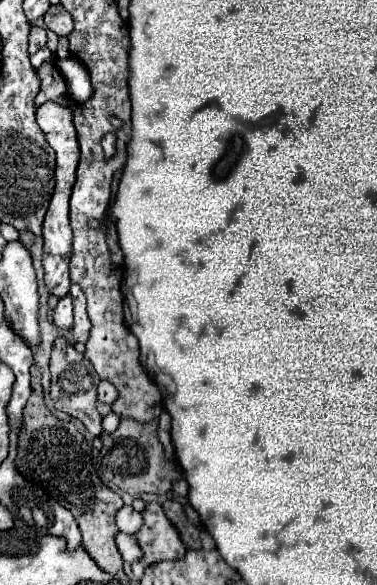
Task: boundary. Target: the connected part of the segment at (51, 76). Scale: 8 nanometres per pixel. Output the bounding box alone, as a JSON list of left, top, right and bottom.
[35,62,73,106]

